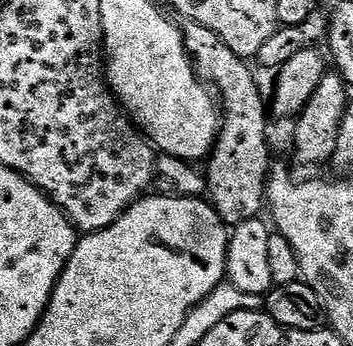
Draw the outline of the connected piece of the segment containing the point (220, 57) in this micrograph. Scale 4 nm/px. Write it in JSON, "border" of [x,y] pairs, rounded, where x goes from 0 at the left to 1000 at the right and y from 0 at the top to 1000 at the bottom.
{"border":[[[535,55],[518,58],[510,81],[527,156],[544,168],[561,220],[603,251],[623,283],[618,396],[578,477],[589,578],[643,656],[722,636],[756,590],[754,529],[771,486],[765,408],[754,399],[756,283],[754,292],[742,283],[742,257],[717,205],[697,191],[705,185],[674,165],[612,90]]]}

